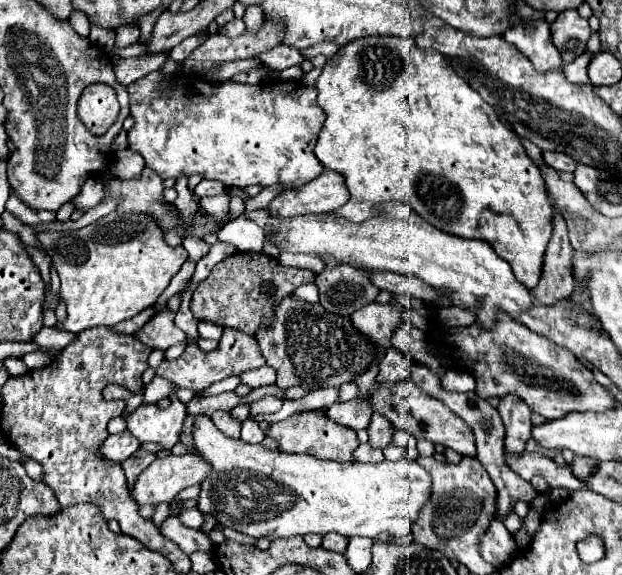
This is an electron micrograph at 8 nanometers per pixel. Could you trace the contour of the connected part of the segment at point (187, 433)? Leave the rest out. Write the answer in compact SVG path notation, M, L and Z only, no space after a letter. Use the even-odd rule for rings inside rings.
M187 416L185 422L183 422L183 428L181 428L181 434L179 434L179 442L187 446L187 452L189 454L197 454L197 448L195 448L195 442L193 442L193 424L195 424L195 416Z

